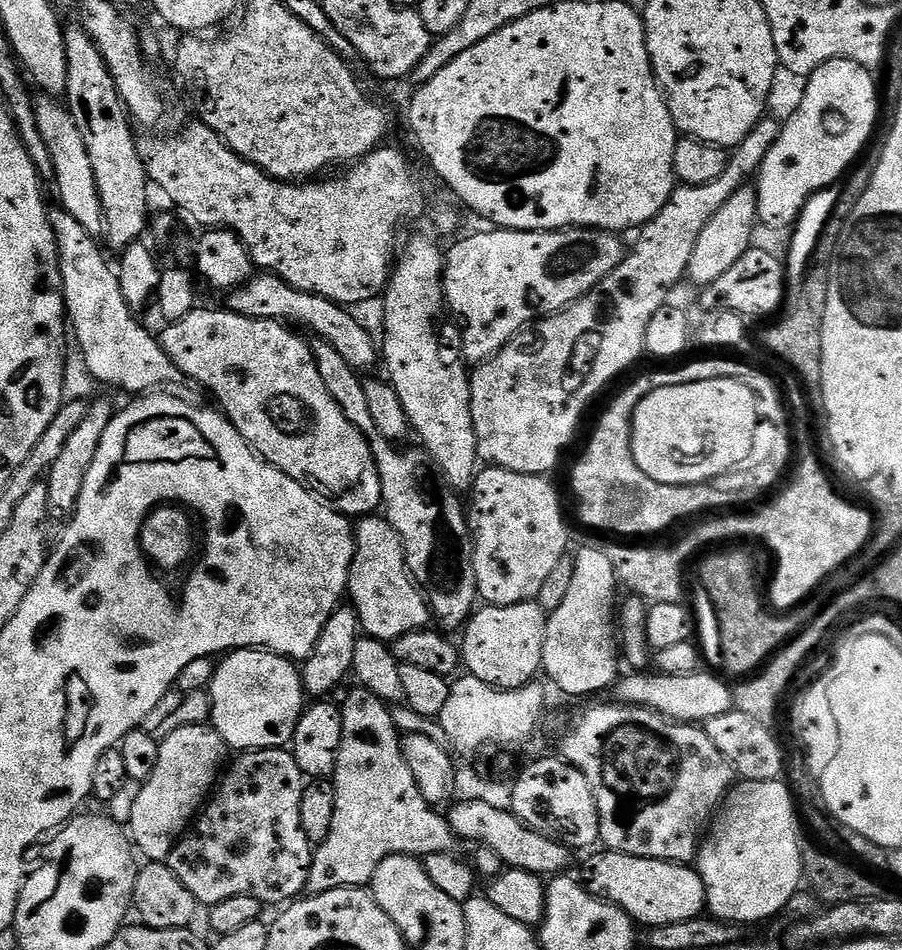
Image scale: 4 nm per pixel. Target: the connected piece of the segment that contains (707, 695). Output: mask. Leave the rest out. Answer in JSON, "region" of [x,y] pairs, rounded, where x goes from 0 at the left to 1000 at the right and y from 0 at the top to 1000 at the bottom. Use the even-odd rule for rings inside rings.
{"region":[[[784,705],[755,712],[737,712],[723,707],[705,707],[702,712],[688,711],[681,724],[682,736],[688,741],[720,745],[752,762],[773,764],[779,763],[780,759],[787,756],[796,756],[813,748],[814,728],[810,723],[807,725],[806,715],[797,716],[796,713],[788,712]]]}

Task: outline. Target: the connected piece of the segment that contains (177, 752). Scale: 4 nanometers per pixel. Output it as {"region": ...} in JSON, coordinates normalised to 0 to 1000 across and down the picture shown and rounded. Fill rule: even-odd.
{"region":[[[231,762],[202,764],[202,768],[193,768],[193,773],[177,779],[175,806],[171,806],[171,815],[166,815],[164,822],[154,826],[153,833],[149,837],[144,865],[140,869],[150,896],[156,902],[160,900],[161,906],[185,906],[186,900],[195,894],[195,885],[210,875],[211,868],[218,862],[220,856],[225,852],[233,835],[241,828],[242,818],[249,807],[248,792],[251,793],[248,778],[241,773],[238,766]]]}

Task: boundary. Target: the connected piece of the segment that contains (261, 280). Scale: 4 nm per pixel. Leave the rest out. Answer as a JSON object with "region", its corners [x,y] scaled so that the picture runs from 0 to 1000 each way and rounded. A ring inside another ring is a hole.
{"region":[[[300,288],[280,289],[274,299],[256,304],[252,312],[252,327],[287,337],[315,338],[329,346],[343,345],[347,355],[370,364],[370,368],[375,368],[375,373],[379,373],[379,377],[384,377],[384,381],[388,381],[390,387],[405,389],[404,387],[412,387],[419,383],[419,358],[408,351],[406,342],[398,341],[386,329],[389,327],[382,321],[371,320],[369,316],[363,316],[347,307],[330,305],[313,293]]]}

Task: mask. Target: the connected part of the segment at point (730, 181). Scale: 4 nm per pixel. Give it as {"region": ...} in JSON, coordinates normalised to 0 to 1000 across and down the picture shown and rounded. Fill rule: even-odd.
{"region":[[[848,124],[839,128],[836,137],[808,163],[805,179],[792,192],[782,194],[754,194],[746,198],[745,207],[729,221],[723,233],[708,241],[705,258],[700,258],[692,275],[686,278],[651,312],[639,316],[613,333],[595,336],[588,347],[578,348],[544,379],[522,388],[521,432],[525,440],[530,481],[538,489],[570,495],[574,499],[601,501],[611,498],[611,493],[621,484],[625,471],[639,459],[639,449],[652,429],[652,424],[686,394],[711,374],[715,374],[716,343],[721,335],[742,319],[741,303],[745,303],[763,289],[765,267],[778,246],[778,238],[796,225],[805,208],[819,198],[826,197],[841,182],[843,172],[854,162],[854,154],[863,145],[866,127]]]}

